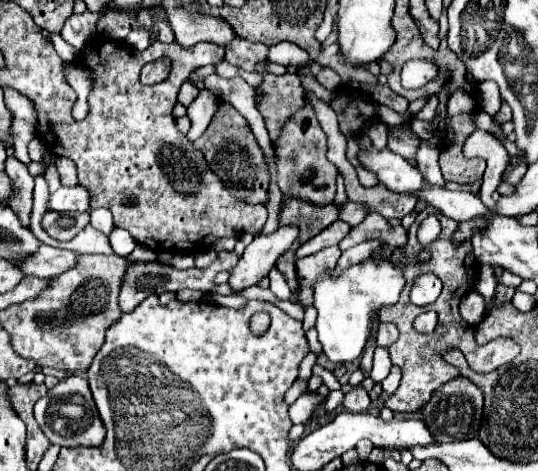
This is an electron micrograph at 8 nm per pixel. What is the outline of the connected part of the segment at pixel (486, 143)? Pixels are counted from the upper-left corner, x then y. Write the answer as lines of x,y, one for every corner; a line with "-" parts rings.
475,129
469,135
469,139
465,141
465,155
467,157
481,157
487,161
487,169
483,175
483,185
481,185
479,197
487,208
496,209
496,202
491,195
497,191
497,185
501,183
501,173
509,161
507,149
501,147
501,143
493,135
487,135
485,131

